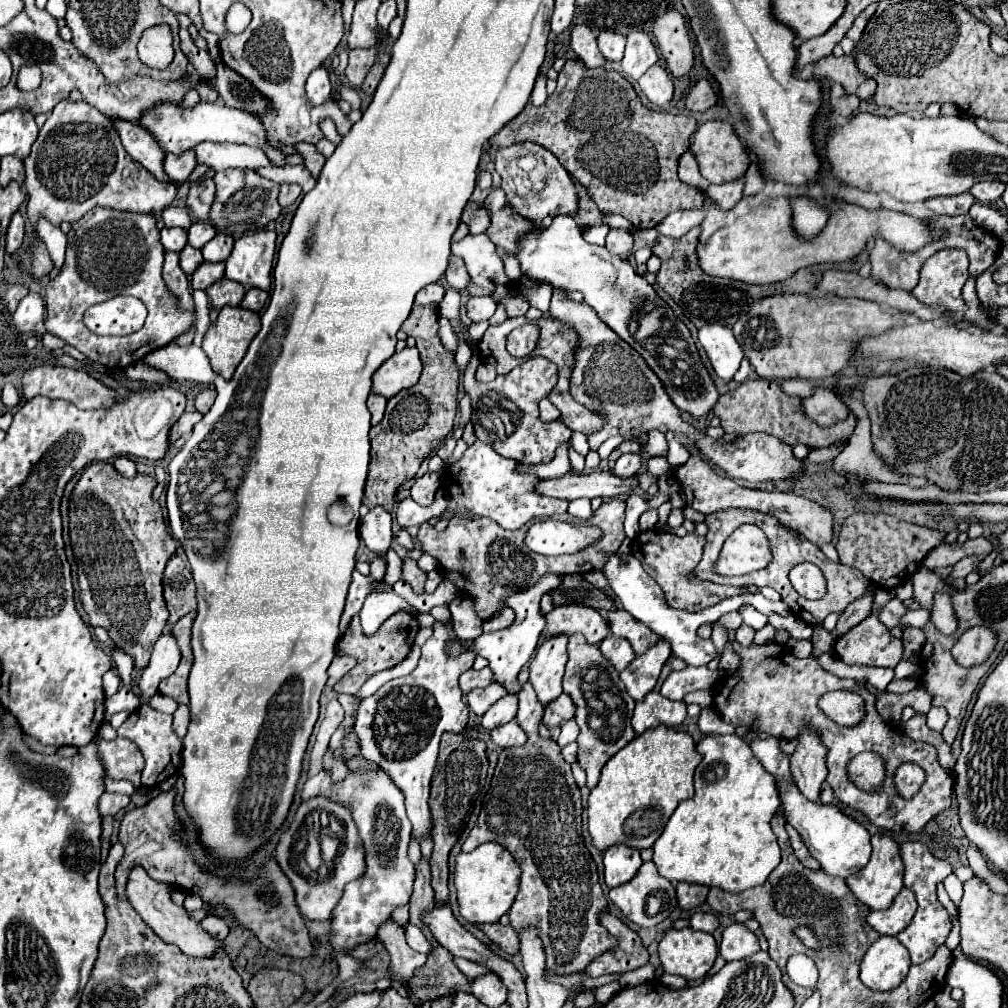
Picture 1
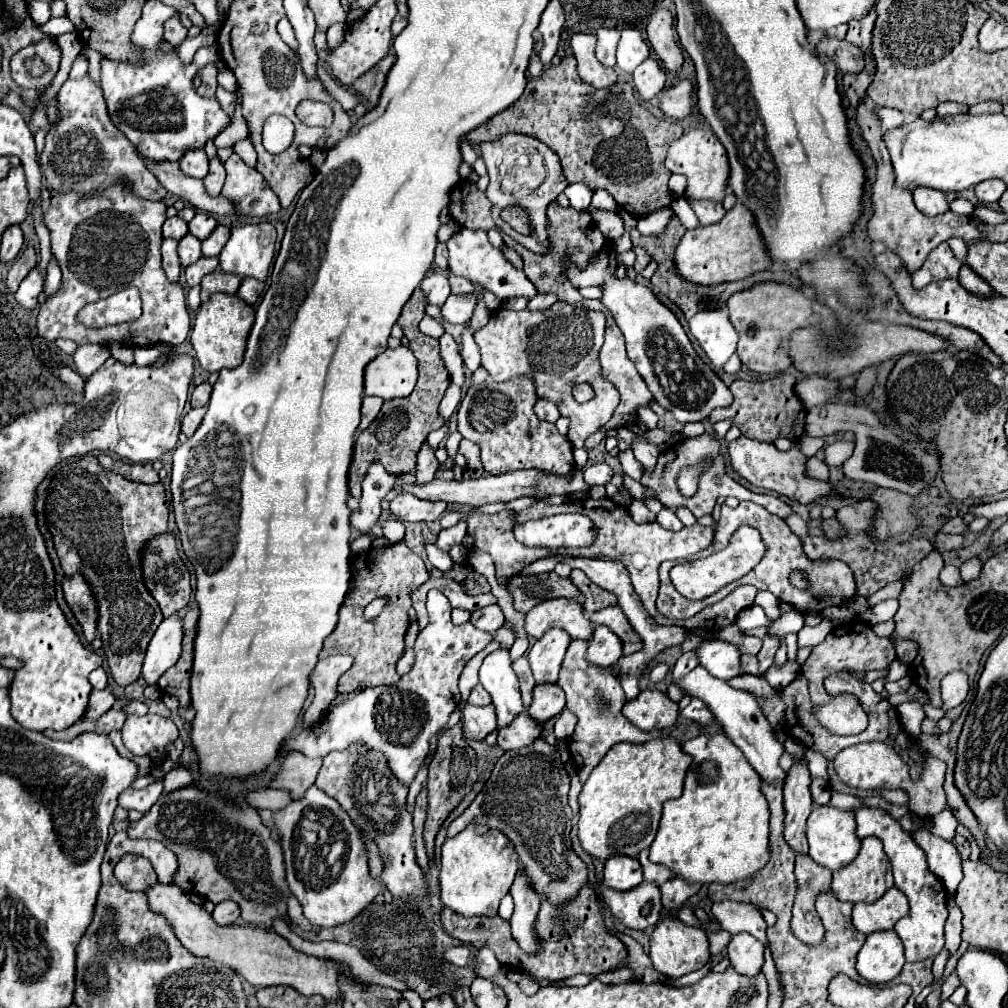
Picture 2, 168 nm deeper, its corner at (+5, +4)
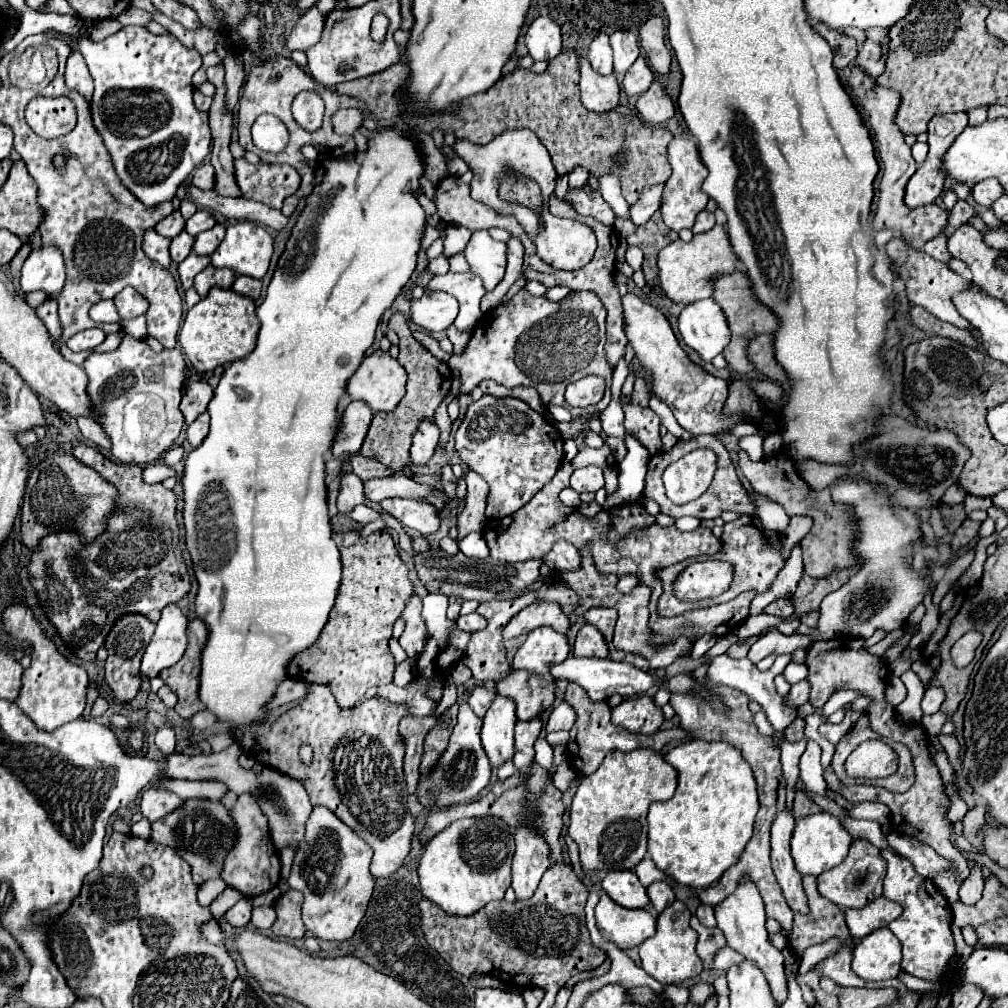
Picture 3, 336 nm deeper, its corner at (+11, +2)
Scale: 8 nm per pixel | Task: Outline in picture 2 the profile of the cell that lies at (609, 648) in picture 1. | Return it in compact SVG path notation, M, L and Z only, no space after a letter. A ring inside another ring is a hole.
M596 626L592 632L592 638L588 640L588 650L586 650L586 660L592 662L594 666L608 668L616 664L620 658L620 638L612 634L606 626Z

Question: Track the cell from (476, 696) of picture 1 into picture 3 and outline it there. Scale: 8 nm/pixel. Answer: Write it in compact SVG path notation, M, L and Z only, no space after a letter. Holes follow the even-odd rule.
M476 686L468 694L468 704L470 704L470 708L474 710L476 716L484 716L488 706L490 706L490 702L492 702L492 698L494 698L494 694L490 690L486 690L482 686Z

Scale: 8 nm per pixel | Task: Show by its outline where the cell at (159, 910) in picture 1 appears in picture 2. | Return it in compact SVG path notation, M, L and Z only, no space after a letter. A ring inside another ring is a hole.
M156 884L152 890L146 892L146 896L152 910L164 914L168 922L172 922L176 936L188 950L192 950L192 954L228 964L232 970L236 970L256 988L290 986L304 996L318 994L328 1002L342 1002L342 992L338 984L340 976L346 976L354 980L356 984L362 984L360 980L352 976L350 968L344 962L298 952L288 944L288 940L278 936L274 930L266 930L260 926L234 926L234 924L218 926L212 914L206 912L204 906L194 904L188 898L188 894L180 890L176 884L170 884L170 886Z

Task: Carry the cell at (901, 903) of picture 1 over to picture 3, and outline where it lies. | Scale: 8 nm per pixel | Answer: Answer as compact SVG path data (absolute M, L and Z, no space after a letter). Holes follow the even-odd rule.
M880 896L864 908L858 908L858 910L846 908L844 916L846 916L846 926L850 930L850 936L860 940L870 932L888 926L888 922L898 918L900 912L902 912L902 906L898 902Z

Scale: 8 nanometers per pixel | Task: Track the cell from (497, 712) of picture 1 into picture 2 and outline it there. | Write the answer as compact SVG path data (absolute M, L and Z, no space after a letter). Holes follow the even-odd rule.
M466 704L466 708L464 708L464 738L482 742L494 730L496 730L496 714L492 714L492 704L484 706L484 708Z

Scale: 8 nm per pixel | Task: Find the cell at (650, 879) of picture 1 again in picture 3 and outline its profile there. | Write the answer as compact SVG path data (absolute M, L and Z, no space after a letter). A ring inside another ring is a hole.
M602 892L594 912L602 938L614 942L618 948L638 946L656 932L656 918L648 908L622 908L606 892Z

